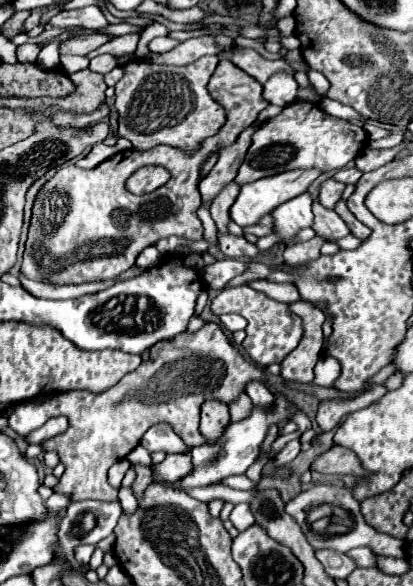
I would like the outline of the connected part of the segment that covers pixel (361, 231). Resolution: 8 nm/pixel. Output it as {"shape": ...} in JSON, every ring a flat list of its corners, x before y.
{"shape":[[340,200,340,202,336,204,334,210,336,210,338,216,346,222,346,226,348,226,348,230,350,230,352,236,356,236,356,238,360,238,360,240,366,240,368,234,371,234,370,228,367,228,367,226,361,223,360,220,358,220,350,210,348,210,348,206,346,206,344,200]]}

